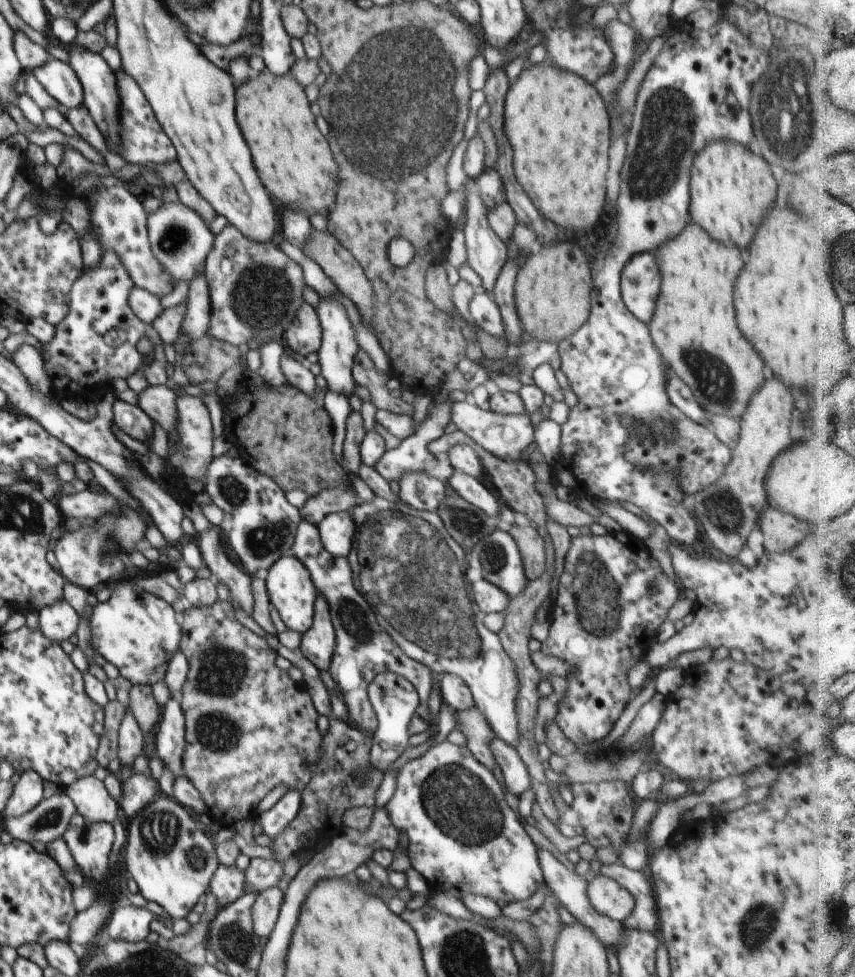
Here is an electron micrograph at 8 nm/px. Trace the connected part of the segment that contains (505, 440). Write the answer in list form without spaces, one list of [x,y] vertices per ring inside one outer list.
[[[465,400],[453,402],[451,421],[460,431],[474,439],[494,456],[515,463],[516,461],[524,461],[522,452],[532,442],[535,442],[535,428],[532,426],[529,415],[526,412],[521,415],[501,415],[492,410],[483,411],[473,401]]]

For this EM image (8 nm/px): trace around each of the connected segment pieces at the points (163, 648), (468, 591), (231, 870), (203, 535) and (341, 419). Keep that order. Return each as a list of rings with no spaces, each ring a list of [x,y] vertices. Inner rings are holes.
[[[132,582],[118,584],[110,599],[91,612],[91,645],[133,685],[152,685],[165,680],[169,662],[179,650],[182,636],[179,615],[169,602]]]
[[[376,496],[374,502],[360,502],[350,514],[357,528],[352,550],[347,556],[352,569],[352,581],[367,595],[380,626],[411,659],[424,663],[440,675],[450,673],[464,679],[473,694],[475,705],[485,714],[496,737],[515,748],[519,737],[519,676],[500,637],[483,623],[485,614],[478,608],[472,582],[465,576],[469,567],[468,554],[464,554],[460,545],[448,536],[437,511],[416,510],[401,500],[398,504],[392,504]]]
[[[220,865],[212,877],[211,888],[219,902],[219,906],[229,905],[238,900],[245,892],[245,873],[235,866]]]
[[[212,525],[212,528],[200,533],[198,546],[203,559],[208,564],[215,581],[222,581],[231,592],[232,602],[238,608],[244,609],[250,616],[253,611],[254,598],[252,597],[252,576],[244,569],[238,568],[224,552],[220,543],[220,526]]]
[[[328,390],[322,400],[322,405],[328,416],[333,420],[333,455],[340,463],[343,459],[343,442],[346,436],[348,417],[353,411],[344,395],[339,395]]]

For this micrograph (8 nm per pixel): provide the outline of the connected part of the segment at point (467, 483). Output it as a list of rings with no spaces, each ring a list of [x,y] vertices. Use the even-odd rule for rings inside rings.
[[[463,474],[459,478],[450,477],[447,482],[464,500],[472,504],[472,506],[480,508],[480,510],[483,510],[491,517],[498,517],[501,506],[498,505],[496,496],[484,484],[480,483],[477,478]]]

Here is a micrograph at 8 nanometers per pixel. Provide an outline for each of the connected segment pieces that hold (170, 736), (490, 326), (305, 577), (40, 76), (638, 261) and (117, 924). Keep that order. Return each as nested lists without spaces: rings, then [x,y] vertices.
[[[175,699],[170,700],[162,706],[161,720],[156,732],[156,752],[163,766],[169,768],[175,778],[183,776],[182,757],[185,749],[185,718],[181,704]]]
[[[475,293],[469,302],[469,311],[480,328],[492,336],[504,337],[504,323],[494,297],[488,293]]]
[[[296,555],[279,558],[269,568],[265,583],[269,592],[269,601],[274,604],[287,628],[300,633],[306,632],[313,623],[318,592],[308,569],[299,558]]]
[[[49,58],[42,66],[29,73],[44,86],[46,92],[66,108],[78,108],[83,105],[83,86],[78,75],[68,63]]]
[[[654,250],[635,254],[621,270],[621,297],[638,320],[648,324],[660,292],[660,270]]]
[[[124,901],[120,903],[112,912],[110,922],[108,922],[107,930],[110,939],[135,943],[144,941],[146,936],[150,934],[150,922],[155,918],[145,907],[137,907],[131,902]]]

